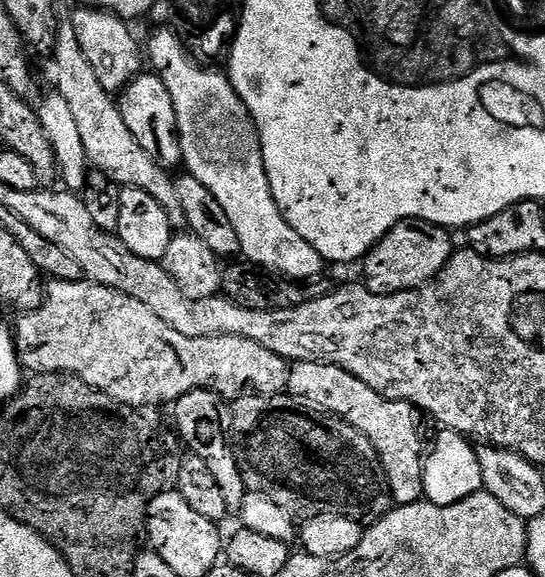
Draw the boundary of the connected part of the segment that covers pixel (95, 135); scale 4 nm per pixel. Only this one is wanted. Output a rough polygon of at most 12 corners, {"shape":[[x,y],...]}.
{"shape":[[68,20],[58,23],[56,93],[87,163],[148,192],[185,227],[175,175],[132,136]]}

